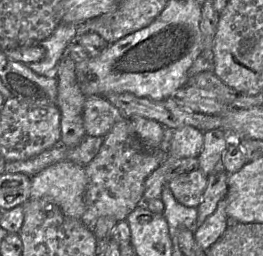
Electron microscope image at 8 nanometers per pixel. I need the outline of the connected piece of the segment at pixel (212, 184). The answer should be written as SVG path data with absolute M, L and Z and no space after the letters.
M223 158L216 164L213 171L207 175L207 185L202 200L197 207L197 223L201 226L215 211L218 202L227 194L227 173L223 166Z

